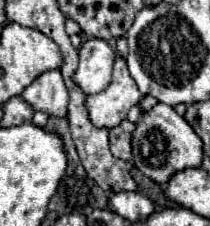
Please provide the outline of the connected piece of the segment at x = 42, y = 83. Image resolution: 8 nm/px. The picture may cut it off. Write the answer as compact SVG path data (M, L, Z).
M58 70L44 72L38 76L26 90L20 94L28 104L32 104L32 110L42 110L48 116L64 118L68 108L68 90L64 84L64 78Z

